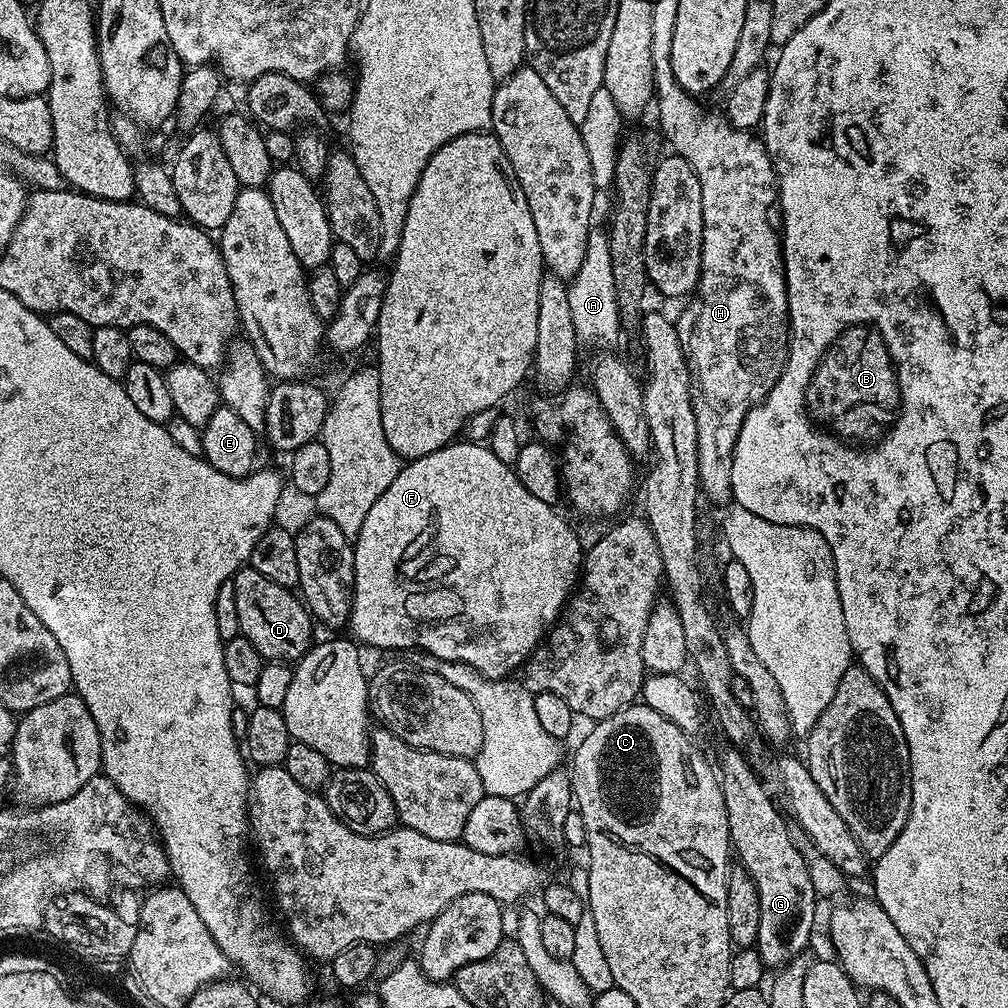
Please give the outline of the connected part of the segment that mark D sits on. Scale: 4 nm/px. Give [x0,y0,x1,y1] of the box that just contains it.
[231,566,314,664]

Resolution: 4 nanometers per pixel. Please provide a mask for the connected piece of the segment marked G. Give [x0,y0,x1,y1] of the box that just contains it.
[718,746,818,970]

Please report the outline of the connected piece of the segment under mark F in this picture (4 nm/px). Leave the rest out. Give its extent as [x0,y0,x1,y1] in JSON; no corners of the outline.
[347,442,582,680]

